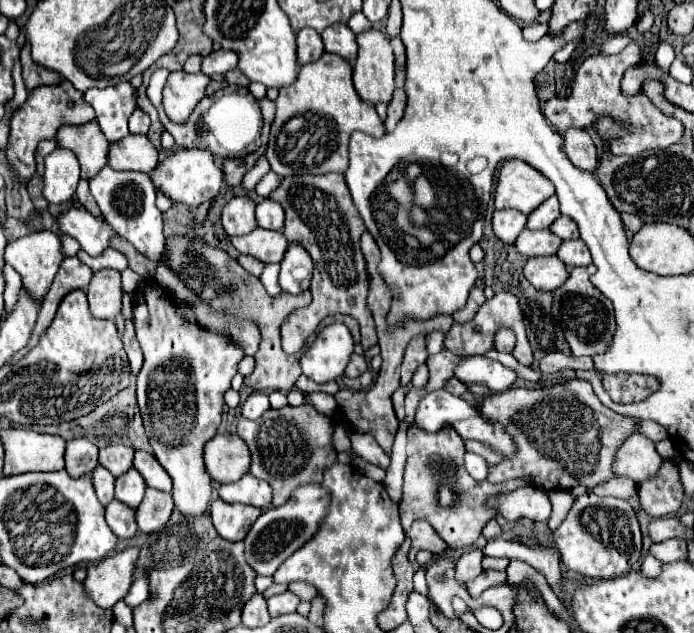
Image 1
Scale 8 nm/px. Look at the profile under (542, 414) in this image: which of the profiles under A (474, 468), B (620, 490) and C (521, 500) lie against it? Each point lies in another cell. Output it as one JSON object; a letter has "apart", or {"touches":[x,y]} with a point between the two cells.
{"A":{"touches":[487,472]},"B":{"touches":[602,482]},"C":{"touches":[540,487]}}

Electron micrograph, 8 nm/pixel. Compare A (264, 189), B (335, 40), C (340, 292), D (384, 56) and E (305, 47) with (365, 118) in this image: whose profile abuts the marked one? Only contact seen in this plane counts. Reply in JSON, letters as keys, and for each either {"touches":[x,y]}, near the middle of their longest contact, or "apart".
{"A":{"touches":[276,173]},"B":{"touches":[338,55]},"C":{"touches":[312,174]},"D":{"touches":[356,90]},"E":{"touches":[312,61]}}

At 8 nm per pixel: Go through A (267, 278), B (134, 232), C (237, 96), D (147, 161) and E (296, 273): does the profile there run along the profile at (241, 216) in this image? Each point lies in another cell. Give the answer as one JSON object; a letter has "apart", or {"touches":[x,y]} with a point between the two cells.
{"A":"apart","B":"apart","C":"apart","D":"apart","E":"apart"}

